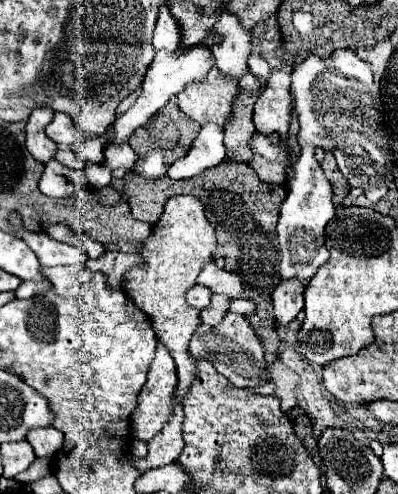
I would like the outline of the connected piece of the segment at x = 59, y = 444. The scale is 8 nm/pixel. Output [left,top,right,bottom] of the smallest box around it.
[27,427,65,459]

